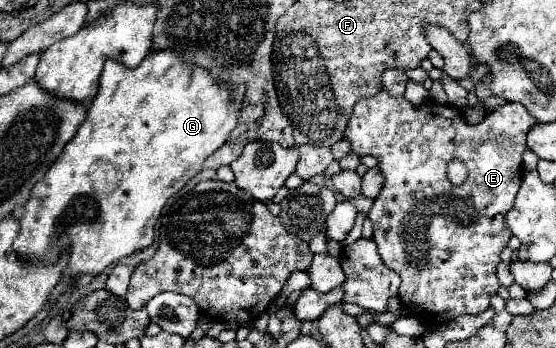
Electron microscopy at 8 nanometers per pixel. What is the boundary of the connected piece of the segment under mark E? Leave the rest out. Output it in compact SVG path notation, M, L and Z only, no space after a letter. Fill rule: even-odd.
M383 89L375 97L367 97L363 101L357 101L357 105L353 109L353 115L351 115L343 135L351 143L351 151L353 153L371 155L371 157L375 157L379 161L377 169L383 173L385 183L383 183L383 189L381 189L379 197L375 199L371 211L367 213L367 217L373 223L373 241L379 247L379 255L381 255L383 263L401 277L401 287L399 287L399 295L397 297L399 297L399 301L403 303L403 307L411 315L415 315L419 319L425 319L425 323L437 325L437 323L445 323L449 319L457 319L461 315L479 315L479 313L483 313L489 307L489 297L493 293L497 293L497 289L501 285L497 275L495 275L495 267L499 265L499 261L501 261L499 255L507 247L507 241L511 237L511 231L505 225L505 213L507 213L507 209L511 209L513 199L515 199L515 195L519 191L519 185L521 185L521 179L523 179L521 159L523 159L523 153L527 149L525 135L531 129L531 125L535 125L535 123L537 123L535 117L531 117L527 113L527 109L523 109L523 105L519 105L519 103L505 103L501 107L495 107L481 123L471 125L471 123L465 121L465 117L453 105L439 105L435 101L425 101L423 105L415 107L405 97L391 97ZM451 161L461 161L461 163L465 163L465 167L469 167L467 179L463 183L459 183L459 185L453 185L449 181L449 177L447 177L447 165Z

